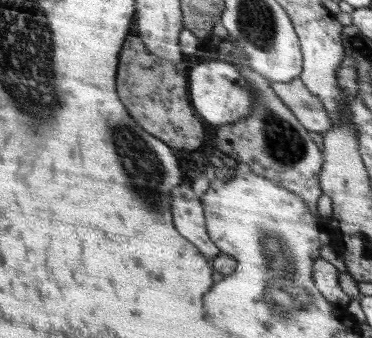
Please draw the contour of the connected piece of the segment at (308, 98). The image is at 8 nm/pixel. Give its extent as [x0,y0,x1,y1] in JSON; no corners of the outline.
[270,78,333,133]

